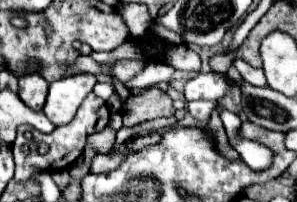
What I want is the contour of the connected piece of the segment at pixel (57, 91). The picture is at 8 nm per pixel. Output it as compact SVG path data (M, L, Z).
M76 74L52 82L42 112L56 126L68 124L76 116L76 110L80 108L86 94L92 92L94 84L96 84L94 74Z

